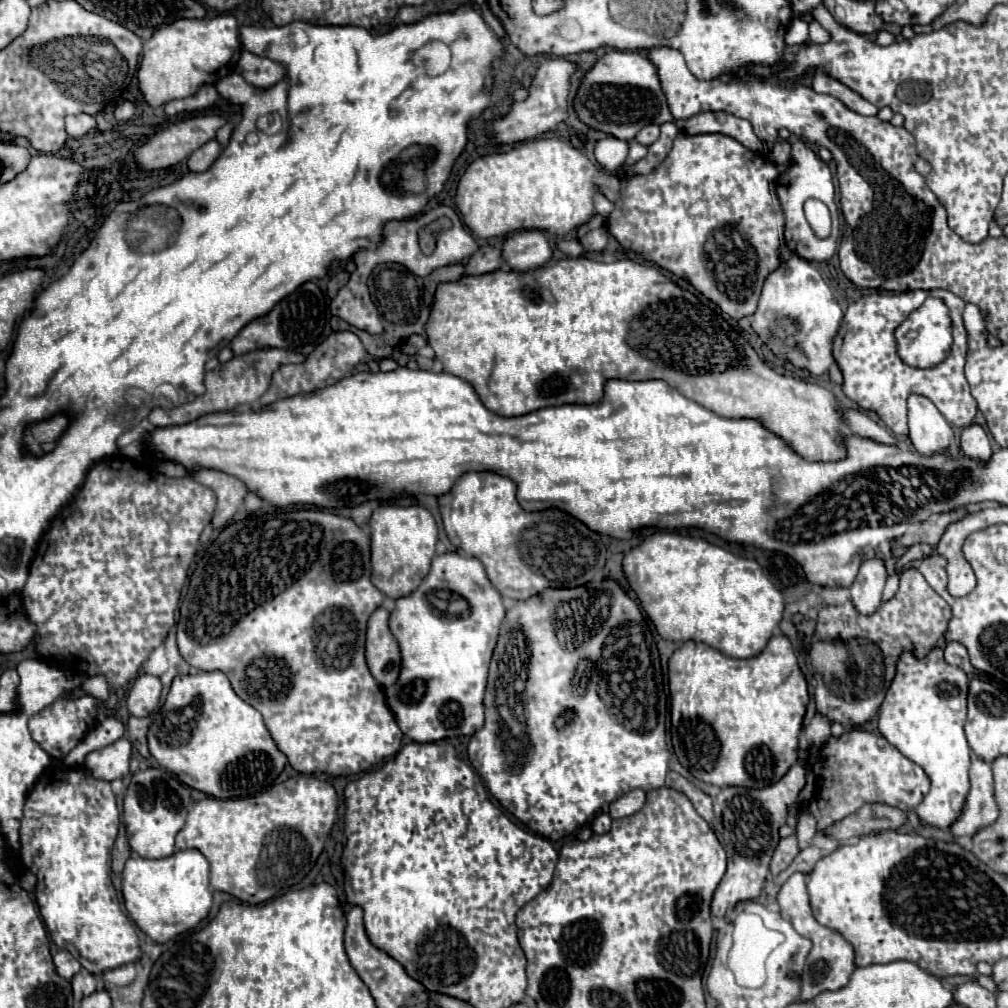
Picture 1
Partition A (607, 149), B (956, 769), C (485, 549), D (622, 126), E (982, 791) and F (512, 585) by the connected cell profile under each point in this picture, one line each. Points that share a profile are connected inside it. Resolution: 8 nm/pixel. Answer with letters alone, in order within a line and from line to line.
A
B
C F
D
E

